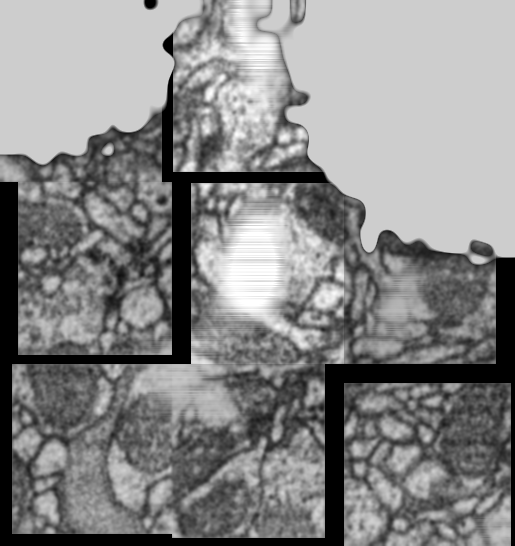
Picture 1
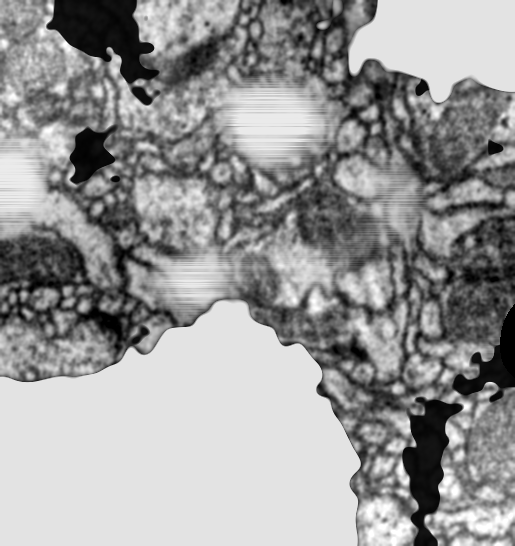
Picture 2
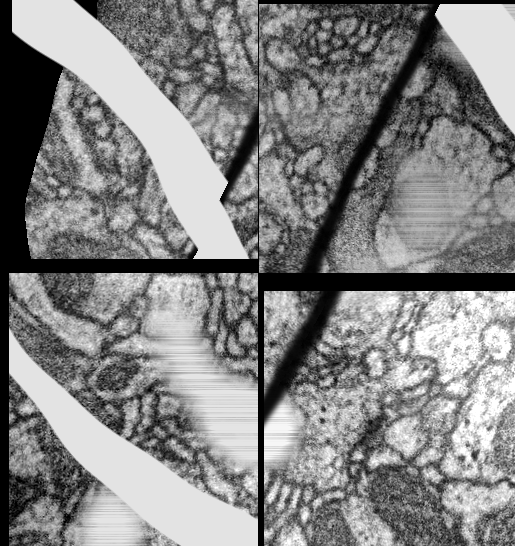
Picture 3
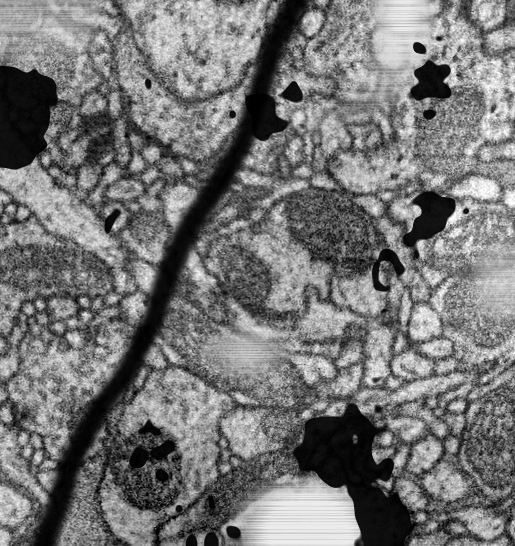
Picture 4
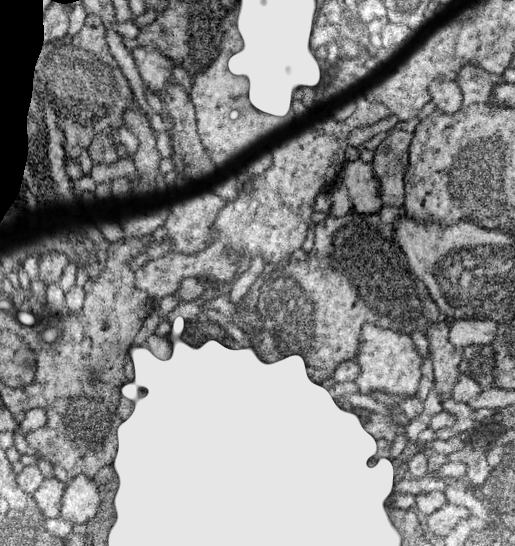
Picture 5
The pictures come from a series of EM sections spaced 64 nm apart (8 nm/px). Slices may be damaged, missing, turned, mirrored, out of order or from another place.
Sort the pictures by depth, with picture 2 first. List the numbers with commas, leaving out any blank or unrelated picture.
2, 4, 1, 3, 5

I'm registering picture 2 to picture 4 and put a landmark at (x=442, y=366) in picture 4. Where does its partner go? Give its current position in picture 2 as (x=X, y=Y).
(x=449, y=369)

